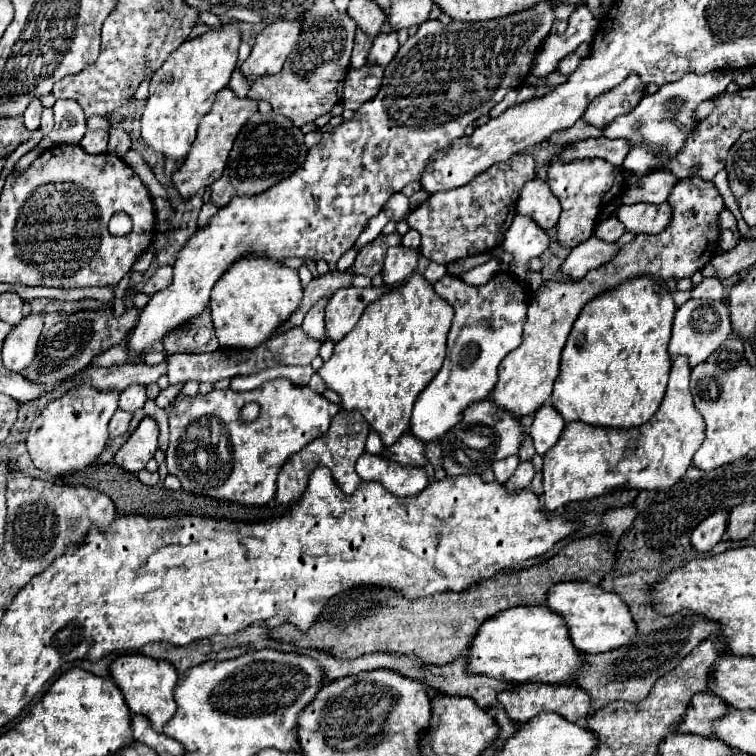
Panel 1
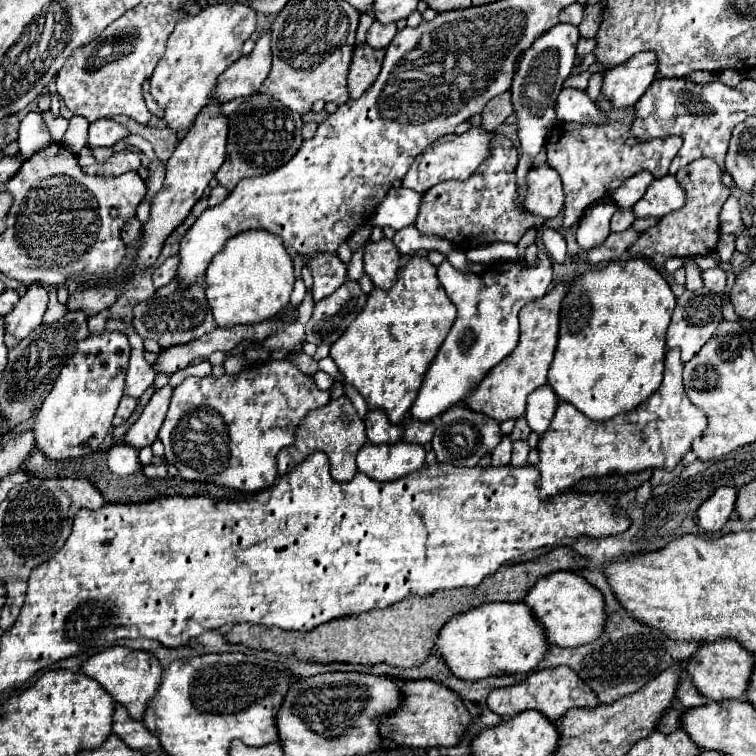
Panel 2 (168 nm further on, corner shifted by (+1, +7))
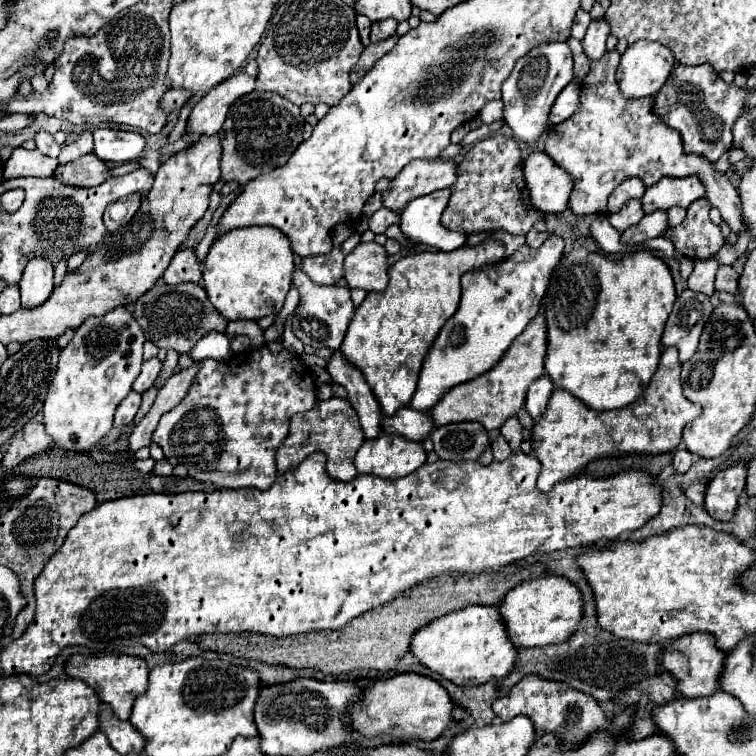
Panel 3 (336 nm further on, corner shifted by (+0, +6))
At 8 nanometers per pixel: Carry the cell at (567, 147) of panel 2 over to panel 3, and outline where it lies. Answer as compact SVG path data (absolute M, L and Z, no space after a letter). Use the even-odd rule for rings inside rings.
M606 51L602 59L590 63L586 79L580 83L580 107L564 123L548 129L546 153L574 177L574 191L570 195L570 207L576 215L586 213L606 214L610 193L624 179L640 177L646 187L654 185L662 177L688 177L696 175L706 185L708 201L716 207L722 219L734 233L744 233L740 197L730 179L724 173L714 171L714 165L692 153L684 153L680 133L662 123L660 115L652 109L652 97L628 99L620 93L616 81L616 69L620 53Z

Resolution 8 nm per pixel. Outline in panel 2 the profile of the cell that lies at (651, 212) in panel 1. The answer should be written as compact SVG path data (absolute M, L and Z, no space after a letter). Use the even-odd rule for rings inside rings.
M667 174L655 180L647 188L645 196L635 206L631 206L631 210L637 218L649 218L649 216L661 218L673 210L679 210L683 204L685 204L683 188L677 184L675 176Z

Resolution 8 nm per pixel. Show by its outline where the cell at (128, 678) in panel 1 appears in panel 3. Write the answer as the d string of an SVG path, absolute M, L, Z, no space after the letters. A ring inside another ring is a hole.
M72 655L66 661L66 675L74 679L86 681L98 695L98 699L112 707L118 719L128 719L132 711L134 699L146 691L148 687L148 667L146 661L140 657L130 655L100 655L100 657L86 657L86 655Z

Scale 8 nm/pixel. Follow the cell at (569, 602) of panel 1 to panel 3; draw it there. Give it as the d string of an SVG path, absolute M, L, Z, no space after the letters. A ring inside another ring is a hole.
M540 577L528 583L520 583L504 597L498 613L506 625L506 633L516 647L544 647L552 643L562 643L576 631L582 619L582 597L578 587L574 587L564 577Z

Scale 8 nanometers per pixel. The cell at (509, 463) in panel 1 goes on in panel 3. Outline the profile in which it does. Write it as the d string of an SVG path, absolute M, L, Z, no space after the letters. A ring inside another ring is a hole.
M502 435L492 443L492 451L494 451L494 459L496 461L504 461L506 457L512 455L512 449L508 447L508 441Z

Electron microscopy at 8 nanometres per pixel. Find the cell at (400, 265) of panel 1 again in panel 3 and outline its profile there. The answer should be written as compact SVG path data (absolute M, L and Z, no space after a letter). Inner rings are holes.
M360 243L344 259L344 279L350 289L384 291L388 285L388 255L378 243Z

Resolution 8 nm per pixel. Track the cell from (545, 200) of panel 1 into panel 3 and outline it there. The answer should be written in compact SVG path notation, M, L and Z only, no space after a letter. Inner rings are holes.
M534 149L524 161L524 179L532 205L542 213L562 213L574 187L574 179L544 151Z

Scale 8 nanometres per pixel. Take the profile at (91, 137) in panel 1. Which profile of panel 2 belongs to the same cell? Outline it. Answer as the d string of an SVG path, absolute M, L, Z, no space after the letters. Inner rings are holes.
M99 120L93 122L89 126L89 148L97 148L97 146L113 146L117 140L129 136L129 132L125 130L123 124L115 122L115 120Z

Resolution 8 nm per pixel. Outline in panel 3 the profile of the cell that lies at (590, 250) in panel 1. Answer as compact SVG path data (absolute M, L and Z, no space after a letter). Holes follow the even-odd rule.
M654 211L650 215L644 215L644 219L638 225L628 227L622 233L620 241L628 243L628 245L638 245L638 243L644 243L654 237L664 237L668 229L670 229L670 225L668 225L666 211Z

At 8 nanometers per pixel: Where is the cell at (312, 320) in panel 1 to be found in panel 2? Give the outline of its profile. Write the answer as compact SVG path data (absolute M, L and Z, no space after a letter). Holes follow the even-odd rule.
M335 254L305 256L305 262L313 272L313 302L333 294L347 278L347 268Z

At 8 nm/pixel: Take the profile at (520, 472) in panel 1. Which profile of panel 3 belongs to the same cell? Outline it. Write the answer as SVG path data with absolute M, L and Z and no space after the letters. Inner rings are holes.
M516 417L506 419L504 425L500 427L500 433L506 437L506 441L510 443L512 451L518 451L520 443L522 443L522 425L518 423L518 419Z

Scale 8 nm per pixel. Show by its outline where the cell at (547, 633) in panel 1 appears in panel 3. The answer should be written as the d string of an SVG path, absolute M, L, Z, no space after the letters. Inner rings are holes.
M470 605L456 613L434 619L424 629L420 627L420 631L416 631L412 637L410 653L424 667L436 671L458 687L472 687L490 679L506 677L514 667L514 657L518 651L508 639L496 607Z

